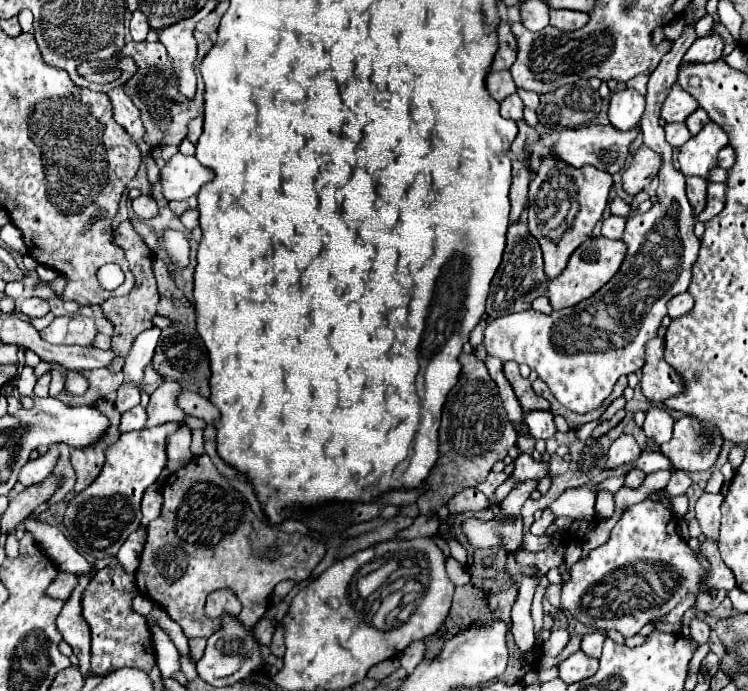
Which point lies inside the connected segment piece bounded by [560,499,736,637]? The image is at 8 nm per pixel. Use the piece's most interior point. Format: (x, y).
(646, 569)

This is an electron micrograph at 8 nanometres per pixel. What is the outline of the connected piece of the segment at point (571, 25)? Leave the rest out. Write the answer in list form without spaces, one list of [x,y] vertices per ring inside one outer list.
[[[552,9],[550,11],[550,25],[560,31],[576,31],[588,23],[588,13],[580,11],[564,11],[564,9]]]

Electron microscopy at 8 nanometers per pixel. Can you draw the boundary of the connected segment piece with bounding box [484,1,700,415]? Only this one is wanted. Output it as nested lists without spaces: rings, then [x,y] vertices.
[[[692,1],[684,9],[684,19],[686,19],[686,25],[682,29],[682,35],[672,43],[670,51],[660,59],[658,67],[650,75],[648,93],[646,93],[646,111],[644,111],[642,121],[640,121],[644,145],[648,145],[650,149],[656,149],[656,153],[662,155],[662,167],[660,167],[660,173],[658,173],[658,177],[660,177],[658,203],[652,205],[652,209],[642,213],[642,215],[630,215],[628,217],[626,231],[624,231],[624,237],[622,237],[628,245],[628,255],[626,255],[620,271],[598,293],[594,293],[594,297],[588,297],[574,307],[552,311],[550,315],[538,313],[534,309],[522,311],[522,313],[502,315],[502,317],[496,317],[494,321],[490,321],[488,327],[486,327],[486,333],[484,333],[484,347],[486,347],[486,353],[490,357],[496,357],[504,363],[506,361],[514,361],[518,365],[526,363],[532,371],[536,371],[540,375],[540,379],[550,387],[552,395],[566,409],[580,413],[580,415],[598,409],[604,403],[604,399],[612,393],[612,387],[614,387],[614,383],[618,381],[620,375],[630,375],[630,373],[642,369],[646,341],[656,337],[658,327],[660,327],[662,319],[666,317],[666,303],[674,295],[684,293],[688,289],[688,285],[692,281],[692,267],[698,259],[700,241],[694,235],[694,221],[696,219],[694,219],[694,211],[692,211],[692,207],[686,199],[686,193],[684,193],[686,177],[672,167],[672,147],[668,145],[668,141],[664,137],[664,127],[660,125],[660,109],[662,109],[664,99],[670,93],[670,87],[676,81],[676,69],[678,69],[684,53],[688,51],[688,47],[696,41],[696,33],[694,33],[696,17],[694,17]]]

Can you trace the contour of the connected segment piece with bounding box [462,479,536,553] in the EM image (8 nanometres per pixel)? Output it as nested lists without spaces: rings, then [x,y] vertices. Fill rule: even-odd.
[[[524,481],[516,485],[508,497],[502,501],[500,511],[494,519],[482,521],[470,517],[462,523],[462,531],[468,543],[474,549],[490,549],[490,547],[504,547],[508,553],[516,551],[522,543],[522,515],[520,509],[530,493],[536,489],[536,481]]]

